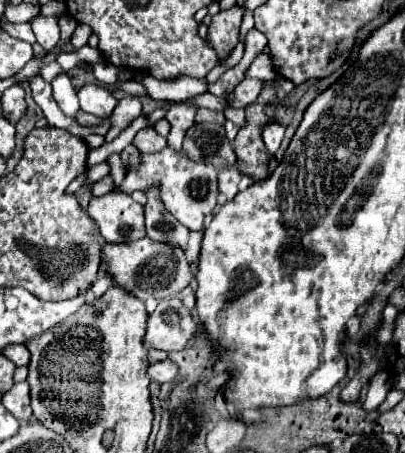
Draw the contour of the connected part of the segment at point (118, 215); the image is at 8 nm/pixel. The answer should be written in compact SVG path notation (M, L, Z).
M109 192L101 198L91 198L89 206L87 206L87 214L97 222L99 234L107 240L107 242L133 242L145 236L145 224L143 224L143 206L137 204L131 196L123 194L123 192Z

